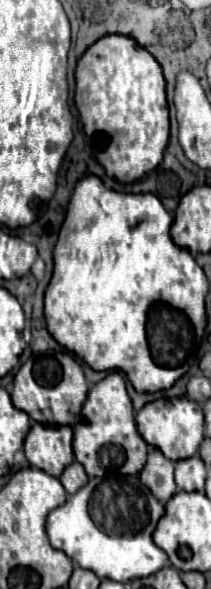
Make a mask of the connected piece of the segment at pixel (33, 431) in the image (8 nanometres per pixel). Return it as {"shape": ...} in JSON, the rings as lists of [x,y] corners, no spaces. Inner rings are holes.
{"shape":[[[32,423],[24,441],[26,459],[32,467],[60,477],[64,467],[74,461],[72,455],[72,429],[70,427],[46,427]]]}

